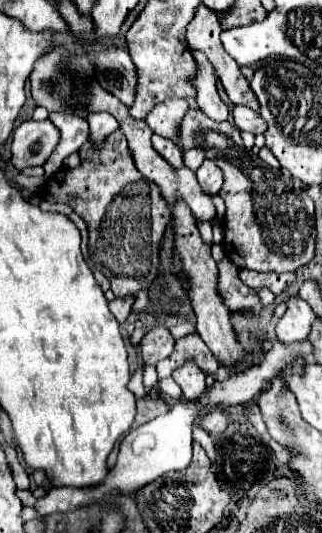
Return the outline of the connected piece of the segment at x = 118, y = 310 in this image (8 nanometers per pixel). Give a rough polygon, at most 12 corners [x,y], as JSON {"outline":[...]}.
{"outline":[[114,298],[110,312],[124,322],[132,312],[132,300]]}

